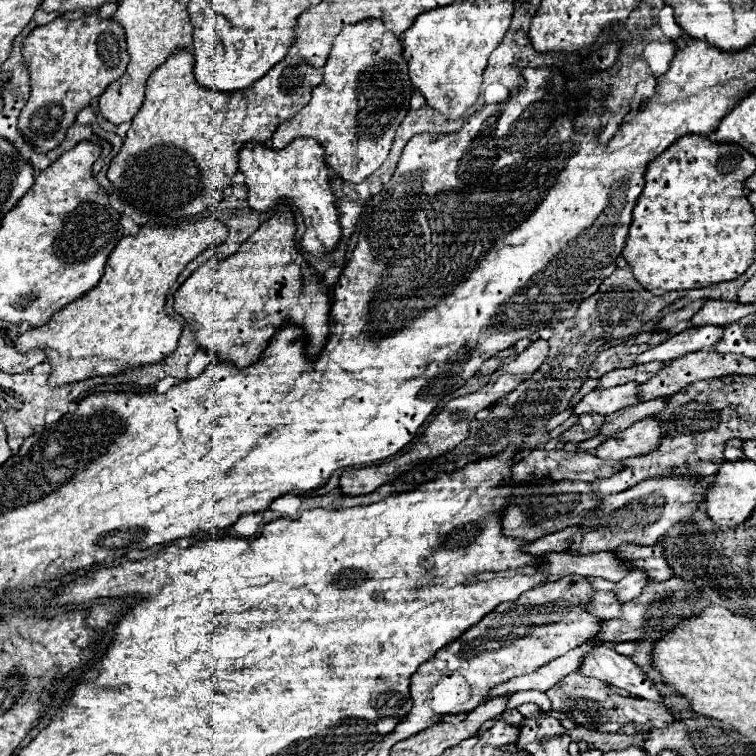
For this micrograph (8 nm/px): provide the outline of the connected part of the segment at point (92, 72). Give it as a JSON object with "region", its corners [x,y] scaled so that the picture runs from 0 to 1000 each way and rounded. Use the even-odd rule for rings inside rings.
{"region":[[[127,16],[108,19],[101,26],[74,24],[66,32],[45,37],[40,48],[32,50],[29,74],[40,98],[40,130],[26,148],[24,169],[32,185],[40,193],[45,193],[48,201],[66,201],[74,193],[79,193],[87,183],[90,169],[98,164],[103,148],[114,143],[124,130],[130,130],[143,116],[146,108],[159,103],[169,85],[169,69],[167,69],[161,34],[151,26],[132,26]]]}

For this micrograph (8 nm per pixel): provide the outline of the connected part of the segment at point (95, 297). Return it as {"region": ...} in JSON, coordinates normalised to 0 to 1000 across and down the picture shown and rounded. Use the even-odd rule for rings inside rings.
{"region":[[[272,288],[241,302],[188,299],[180,312],[164,312],[140,347],[130,378],[71,413],[58,431],[40,434],[21,450],[21,463],[56,463],[69,484],[63,508],[79,513],[124,497],[153,497],[220,476],[230,463],[241,431],[217,413],[220,389],[235,362],[275,325],[294,323],[302,304]]]}

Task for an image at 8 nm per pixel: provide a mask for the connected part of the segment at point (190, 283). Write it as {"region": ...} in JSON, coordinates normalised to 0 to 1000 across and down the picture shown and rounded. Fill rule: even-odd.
{"region":[[[370,272],[368,280],[365,280],[357,291],[352,291],[352,294],[349,294],[349,296],[347,296],[347,299],[344,299],[344,302],[341,302],[341,304],[339,304],[320,325],[317,325],[317,331],[315,331],[312,336],[302,339],[302,341],[294,344],[294,347],[275,344],[272,349],[267,349],[265,354],[259,354],[259,357],[251,362],[251,368],[233,384],[233,389],[230,389],[230,410],[233,410],[233,413],[254,431],[254,437],[257,437],[257,434],[265,437],[265,442],[257,439],[257,450],[259,450],[259,455],[262,455],[265,460],[280,466],[280,468],[283,468],[288,476],[294,476],[294,479],[310,481],[312,487],[317,487],[317,481],[320,481],[320,487],[325,487],[328,481],[333,481],[336,476],[344,474],[344,468],[352,463],[357,447],[360,447],[368,437],[373,437],[373,431],[376,431],[378,426],[389,426],[394,434],[405,437],[405,468],[407,468],[407,474],[421,474],[421,468],[423,468],[426,460],[431,458],[431,447],[434,447],[434,415],[437,415],[437,399],[439,399],[439,397],[437,397],[437,389],[426,381],[426,373],[423,373],[423,368],[415,362],[415,357],[410,357],[410,354],[405,352],[405,344],[402,344],[399,333],[397,333],[394,325],[392,325],[389,307],[392,307],[389,286],[384,283],[384,278],[381,278],[378,272]]]}

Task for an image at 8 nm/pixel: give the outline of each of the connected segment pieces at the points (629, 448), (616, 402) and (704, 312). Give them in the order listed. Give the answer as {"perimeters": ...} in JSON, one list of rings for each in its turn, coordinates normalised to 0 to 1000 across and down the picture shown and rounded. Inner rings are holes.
{"perimeters":[[[[860,550],[796,585],[788,593],[788,603],[802,608],[828,608],[839,603],[852,603],[865,598],[876,587],[876,579],[878,577],[873,558]]],[[[831,505],[831,508],[820,508],[820,511],[810,511],[810,513],[786,513],[759,537],[759,548],[765,548],[765,550],[775,548],[775,545],[810,548],[828,537],[844,534],[847,532],[844,519],[847,519],[844,505]]],[[[934,397],[931,405],[918,415],[915,426],[918,431],[931,431],[931,429],[958,431],[966,426],[976,426],[984,418],[987,418],[987,402],[963,397]]]]}

